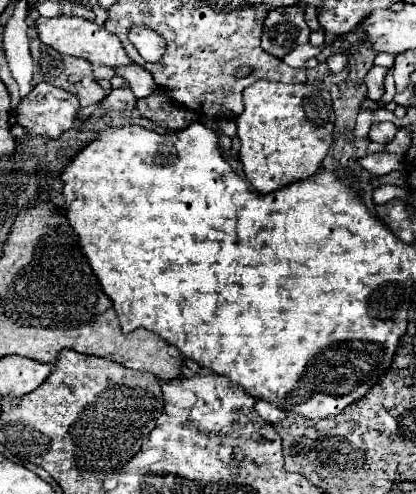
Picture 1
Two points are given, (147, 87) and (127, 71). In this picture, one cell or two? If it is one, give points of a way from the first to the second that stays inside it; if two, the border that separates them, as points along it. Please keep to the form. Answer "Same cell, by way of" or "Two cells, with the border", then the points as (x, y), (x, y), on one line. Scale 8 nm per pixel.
Same cell, by way of (138, 81)

